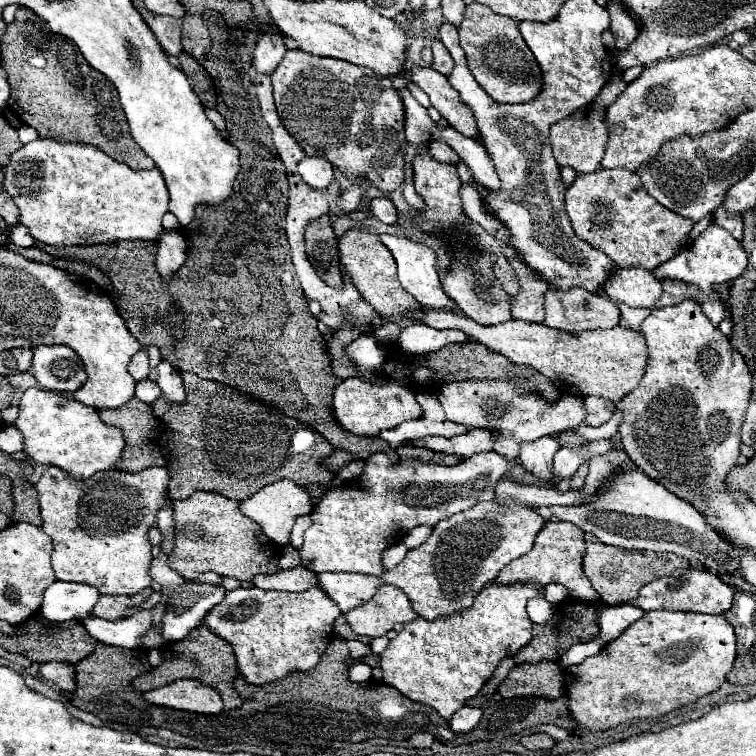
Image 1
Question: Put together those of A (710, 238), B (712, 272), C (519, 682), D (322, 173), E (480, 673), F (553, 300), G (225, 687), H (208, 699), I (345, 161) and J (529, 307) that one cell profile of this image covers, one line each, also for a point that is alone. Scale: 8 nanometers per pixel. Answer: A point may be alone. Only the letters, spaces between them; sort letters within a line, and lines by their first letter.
A B
C
D
E
F
G
H
I
J

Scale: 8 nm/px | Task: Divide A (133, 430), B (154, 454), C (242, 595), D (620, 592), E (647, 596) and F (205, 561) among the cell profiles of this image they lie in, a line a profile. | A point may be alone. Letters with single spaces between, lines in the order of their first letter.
A B
C
D
E
F

